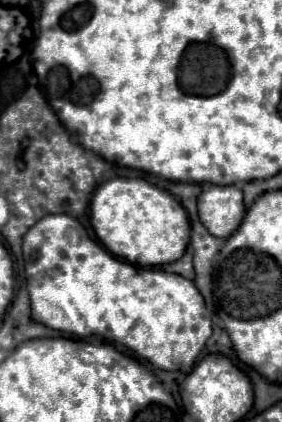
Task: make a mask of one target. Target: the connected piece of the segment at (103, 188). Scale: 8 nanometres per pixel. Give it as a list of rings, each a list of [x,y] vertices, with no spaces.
[[[111,178],[99,184],[91,198],[91,226],[97,240],[113,256],[139,266],[159,266],[179,260],[189,242],[185,208],[175,196],[141,178]]]

